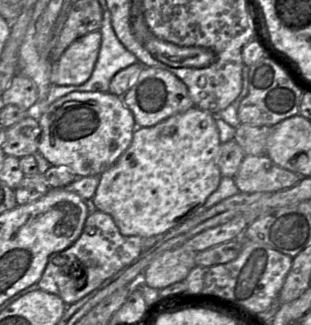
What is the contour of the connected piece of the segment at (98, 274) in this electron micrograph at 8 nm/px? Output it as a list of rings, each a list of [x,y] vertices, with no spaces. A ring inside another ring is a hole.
[[[96,210],[88,215],[80,237],[70,247],[48,257],[37,283],[39,289],[59,296],[67,306],[71,305],[136,261],[142,254],[143,240],[139,236],[123,236],[109,214]],[[57,257],[65,258],[64,265],[55,264]]]

